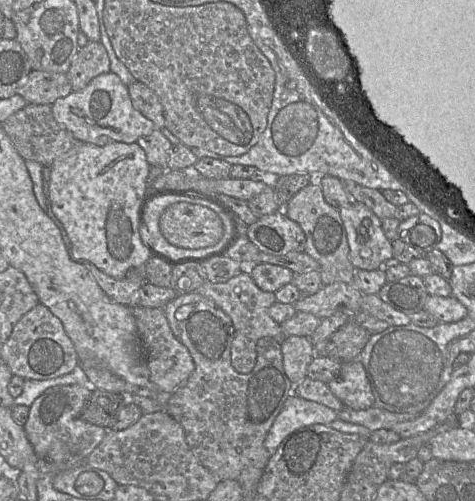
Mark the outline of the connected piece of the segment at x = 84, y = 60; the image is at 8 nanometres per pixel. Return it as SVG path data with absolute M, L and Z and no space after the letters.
M90 42L79 49L74 58L69 78L73 91L83 90L95 77L109 73L110 59L106 48L99 42Z

